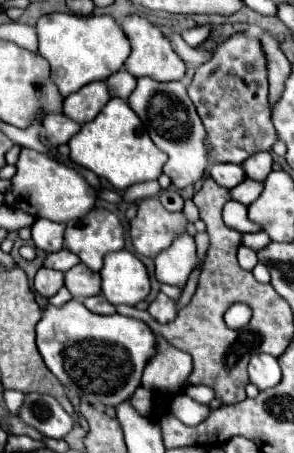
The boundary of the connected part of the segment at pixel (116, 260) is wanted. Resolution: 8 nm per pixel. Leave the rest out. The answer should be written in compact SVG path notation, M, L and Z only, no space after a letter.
M127 250L111 252L103 260L101 268L101 294L111 304L135 306L141 302L151 288L147 268L137 256Z

